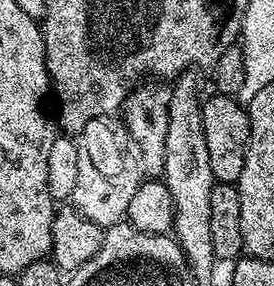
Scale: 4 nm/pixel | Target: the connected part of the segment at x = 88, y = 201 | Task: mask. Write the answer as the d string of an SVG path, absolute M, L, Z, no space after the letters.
M118 115L93 118L93 122L85 122L85 126L77 133L75 140L77 148L77 182L69 199L70 207L76 208L89 222L93 222L104 230L112 228L115 224L126 221L129 201L133 194L137 194L137 186L145 179L145 169L141 150L129 134L126 124Z

